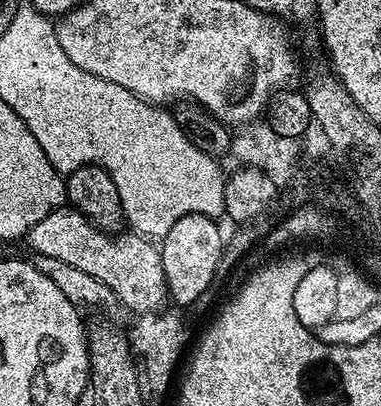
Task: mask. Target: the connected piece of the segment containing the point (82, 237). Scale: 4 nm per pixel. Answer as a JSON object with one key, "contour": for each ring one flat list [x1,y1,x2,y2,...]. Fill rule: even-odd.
{"contour":[[63,204,30,229,26,242,34,254,55,257,64,264,95,276,108,288,112,288,119,303,134,311,135,315,157,313,164,308,164,304,167,305,169,294,162,253,151,239,143,238,141,234,135,234,131,230,114,235,98,232,97,227,91,225,82,213]]}

